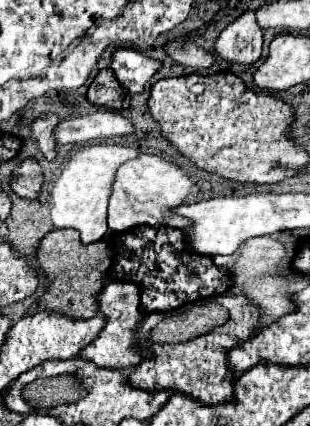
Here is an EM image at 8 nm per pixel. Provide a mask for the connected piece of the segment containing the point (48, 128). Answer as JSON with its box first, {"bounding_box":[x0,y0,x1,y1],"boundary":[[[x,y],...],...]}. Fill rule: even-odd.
{"bounding_box":[30,115,60,161],"boundary":[[[42,115],[42,117],[34,119],[30,125],[30,133],[38,143],[38,149],[44,153],[44,157],[48,161],[52,161],[56,157],[56,145],[54,145],[52,129],[58,121],[60,121],[58,115]]]}

